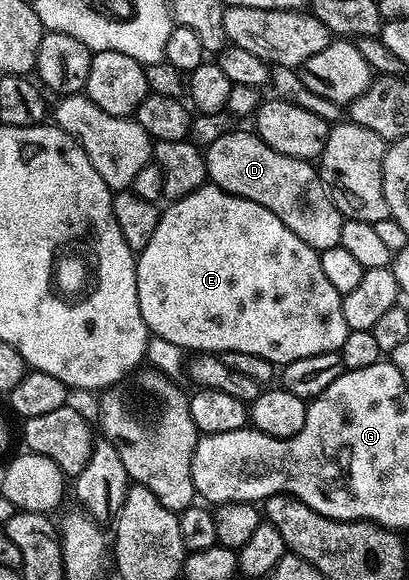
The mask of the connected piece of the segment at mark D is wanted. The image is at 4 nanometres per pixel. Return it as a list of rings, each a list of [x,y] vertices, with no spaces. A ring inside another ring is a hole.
[[[248,129],[225,132],[204,154],[207,176],[213,186],[264,206],[305,244],[320,253],[339,246],[345,220],[311,162],[278,153],[257,132]]]

